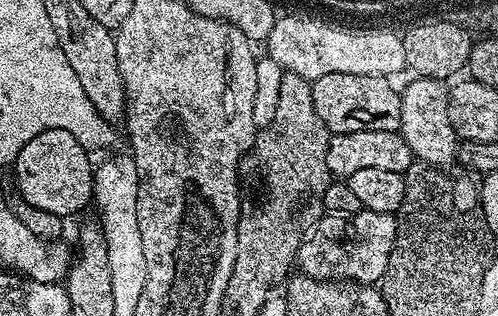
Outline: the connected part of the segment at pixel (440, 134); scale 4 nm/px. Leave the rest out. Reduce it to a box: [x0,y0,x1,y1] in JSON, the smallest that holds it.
[398,77,457,168]

